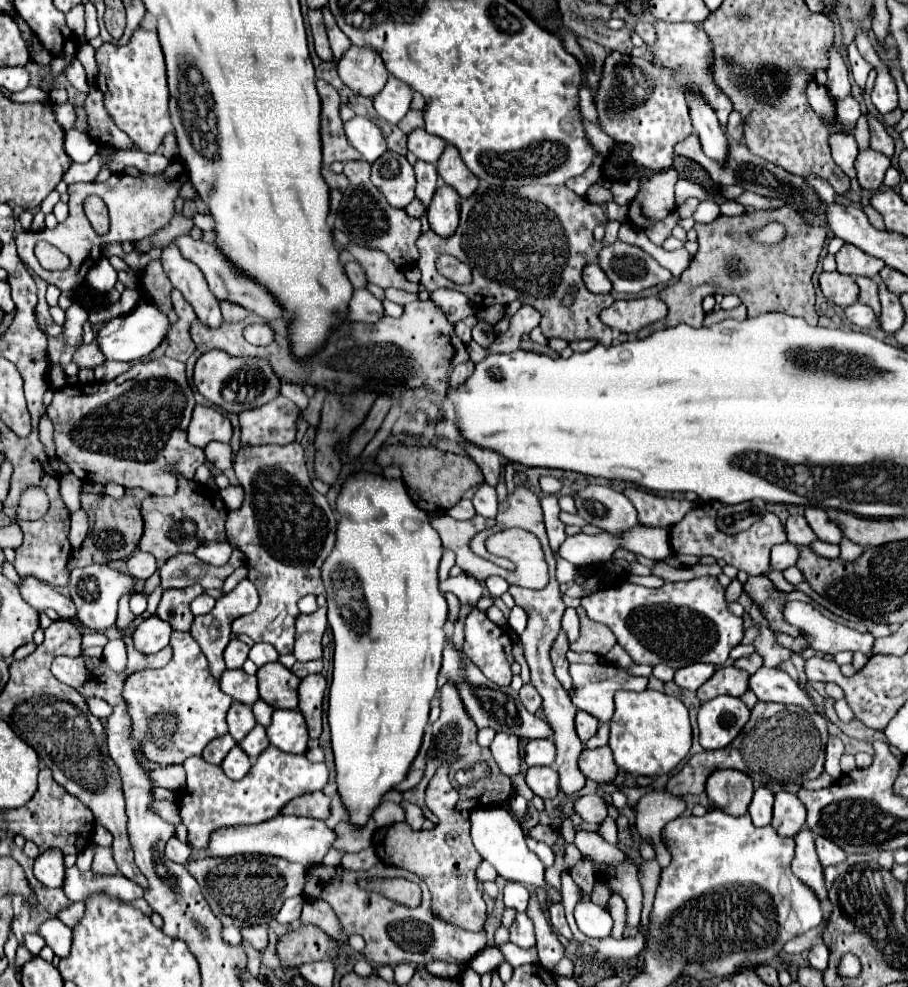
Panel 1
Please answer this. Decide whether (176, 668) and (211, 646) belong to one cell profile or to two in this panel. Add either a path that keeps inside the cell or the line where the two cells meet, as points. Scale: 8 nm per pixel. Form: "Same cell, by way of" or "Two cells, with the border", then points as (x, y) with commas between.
Two cells, with the border (190, 632), (193, 639), (199, 644), (201, 651), (205, 654), (211, 673), (215, 676), (215, 679), (219, 680)

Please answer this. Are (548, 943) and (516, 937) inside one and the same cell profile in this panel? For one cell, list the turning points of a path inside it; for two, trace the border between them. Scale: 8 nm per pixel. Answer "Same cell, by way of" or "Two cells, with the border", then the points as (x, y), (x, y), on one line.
Two cells, with the border (526, 912), (526, 914), (531, 918), (531, 921), (534, 925), (537, 940), (536, 950)

